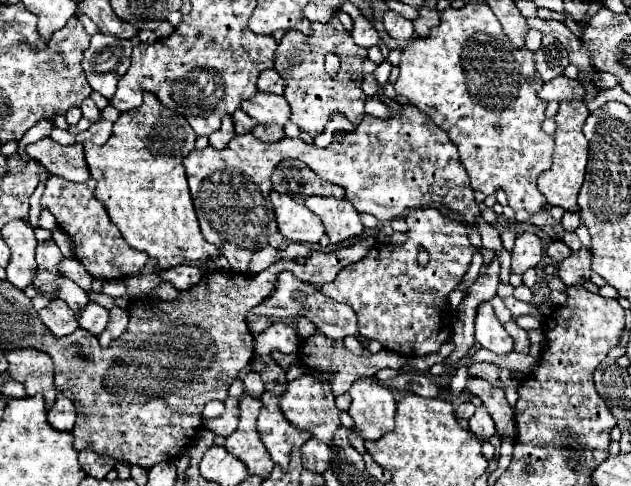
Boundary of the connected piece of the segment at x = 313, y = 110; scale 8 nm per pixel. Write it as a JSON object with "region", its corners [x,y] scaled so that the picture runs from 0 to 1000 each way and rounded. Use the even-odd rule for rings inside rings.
{"region":[[[526,33],[520,49],[494,49],[494,74],[482,74],[475,66],[453,66],[437,103],[437,148],[450,160],[450,202],[463,218],[463,247],[475,267],[491,280],[510,276],[520,239],[529,230],[542,230],[558,255],[567,255],[577,243],[577,210],[580,193],[574,189],[574,128],[583,115],[583,103],[564,95],[558,74],[545,62],[536,33]],[[529,107],[539,119],[539,144],[526,160],[513,144],[513,115]]]}

